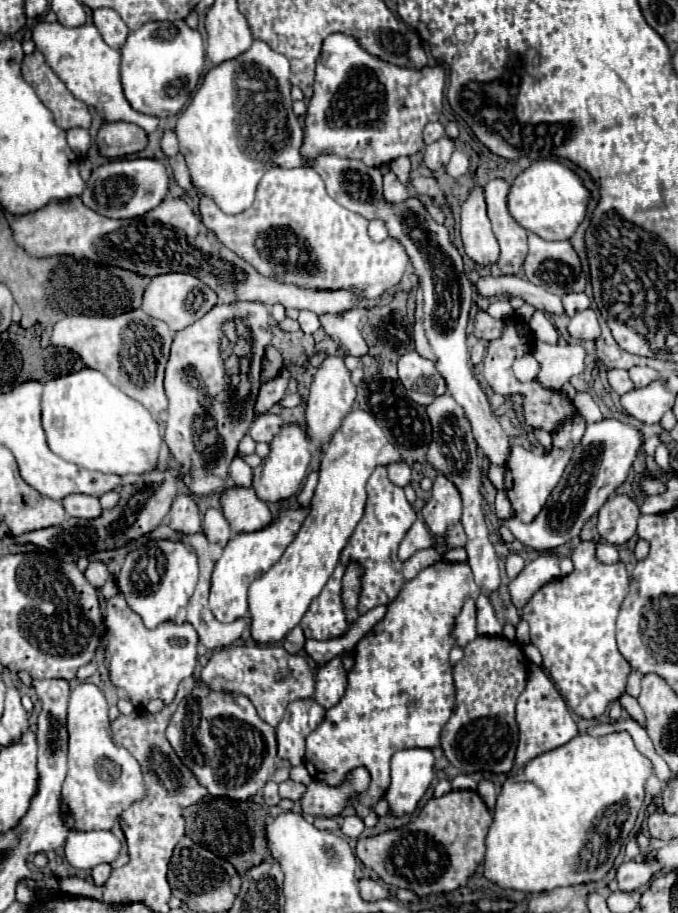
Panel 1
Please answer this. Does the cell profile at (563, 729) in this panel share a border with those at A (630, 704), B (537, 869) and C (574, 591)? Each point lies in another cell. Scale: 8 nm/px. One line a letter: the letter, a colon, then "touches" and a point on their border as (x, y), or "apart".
A: apart
B: touches (549, 750)
C: touches (559, 691)

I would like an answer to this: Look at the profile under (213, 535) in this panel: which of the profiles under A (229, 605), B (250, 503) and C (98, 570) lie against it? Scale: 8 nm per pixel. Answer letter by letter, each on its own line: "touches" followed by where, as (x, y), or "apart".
A: touches (227, 542)
B: touches (227, 521)
C: apart

